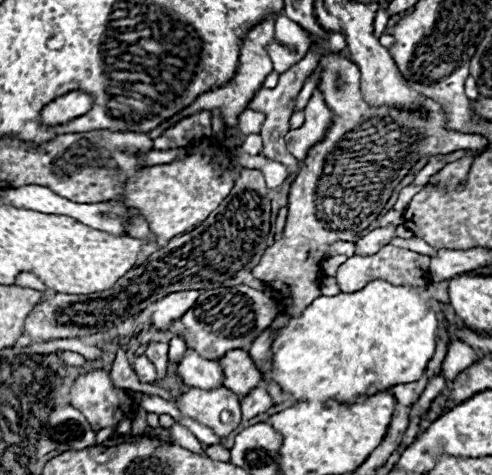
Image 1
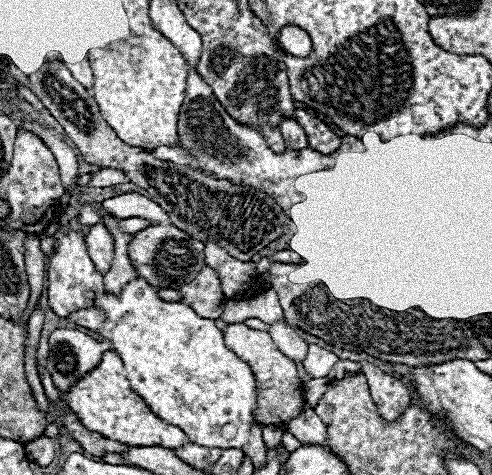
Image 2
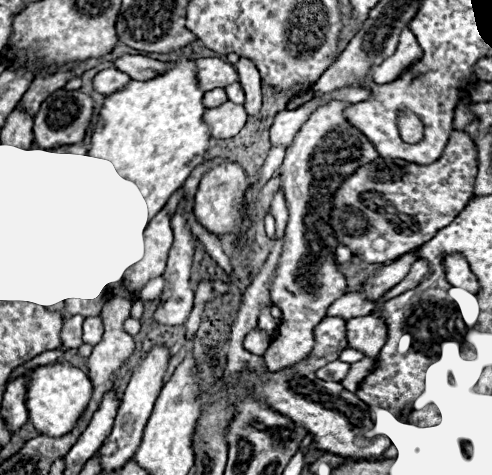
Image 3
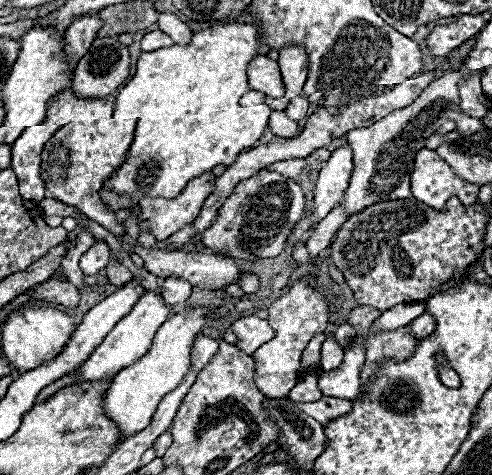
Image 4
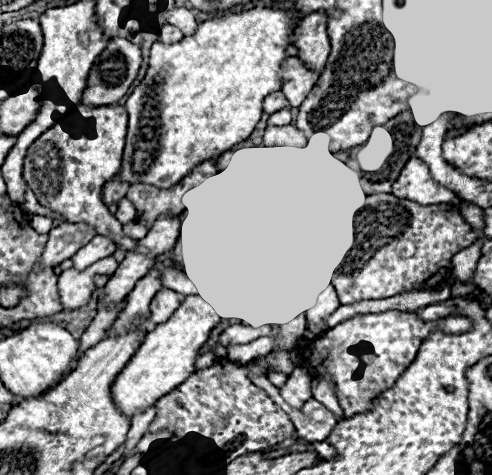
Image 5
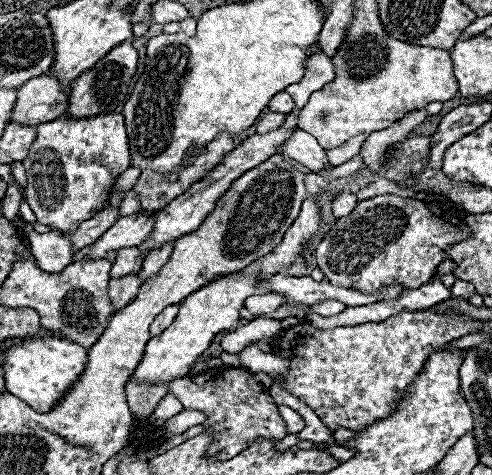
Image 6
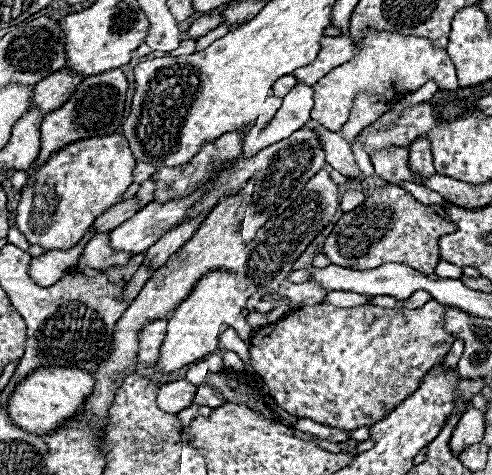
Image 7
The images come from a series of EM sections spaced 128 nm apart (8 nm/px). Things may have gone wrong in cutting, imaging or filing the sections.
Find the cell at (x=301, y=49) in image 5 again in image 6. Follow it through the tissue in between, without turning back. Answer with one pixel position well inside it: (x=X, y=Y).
(x=337, y=2)

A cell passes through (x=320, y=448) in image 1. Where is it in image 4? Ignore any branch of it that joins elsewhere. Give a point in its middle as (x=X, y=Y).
(x=93, y=142)

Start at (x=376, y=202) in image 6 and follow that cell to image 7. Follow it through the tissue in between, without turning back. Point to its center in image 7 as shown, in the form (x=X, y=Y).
(x=394, y=225)

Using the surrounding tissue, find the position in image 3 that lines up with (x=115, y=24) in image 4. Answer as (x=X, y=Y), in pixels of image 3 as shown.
(x=58, y=78)

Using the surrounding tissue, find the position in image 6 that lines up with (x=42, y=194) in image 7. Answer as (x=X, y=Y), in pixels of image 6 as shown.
(x=47, y=181)

